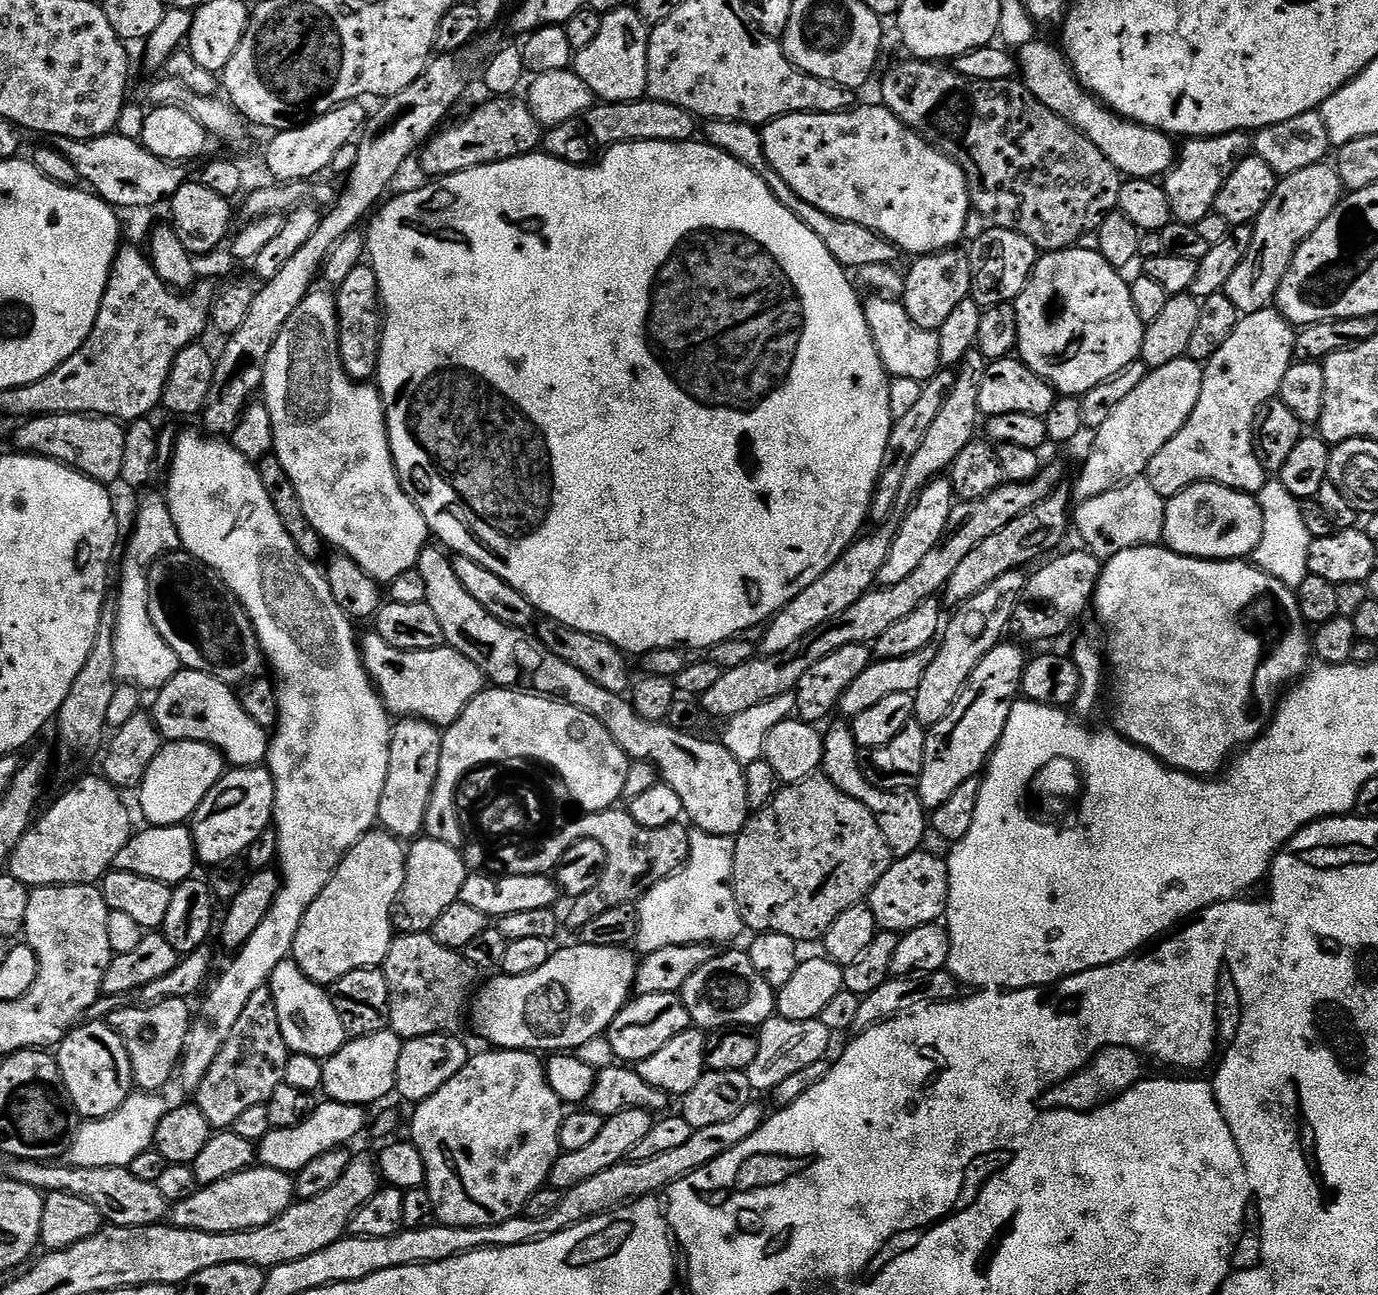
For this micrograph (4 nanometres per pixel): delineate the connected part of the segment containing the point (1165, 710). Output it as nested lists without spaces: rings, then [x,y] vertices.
[[[1167,546],[1124,550],[1122,554],[1114,554],[1101,567],[1100,580],[1092,594],[1090,608],[1093,613],[1096,611],[1096,620],[1104,627],[1106,672],[1110,677],[1112,700],[1116,703],[1112,708],[1115,731],[1130,743],[1151,752],[1169,768],[1178,772],[1188,772],[1191,776],[1212,778],[1223,773],[1233,753],[1260,739],[1266,727],[1266,716],[1260,713],[1260,708],[1265,714],[1275,712],[1282,693],[1309,671],[1308,659],[1311,661],[1314,656],[1310,628],[1298,610],[1295,591],[1281,580],[1266,575],[1255,563],[1245,562],[1243,559],[1195,560],[1192,556],[1180,556]]]

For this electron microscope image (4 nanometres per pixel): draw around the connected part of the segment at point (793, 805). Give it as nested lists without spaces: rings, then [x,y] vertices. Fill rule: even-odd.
[[[823,774],[807,776],[805,780],[799,780],[797,784],[781,787],[775,798],[749,819],[740,835],[735,837],[735,842],[736,848],[732,852],[732,889],[736,895],[736,905],[745,929],[753,928],[751,931],[756,934],[761,932],[786,934],[786,938],[794,938],[798,942],[819,941],[823,938],[826,930],[830,930],[830,926],[834,926],[834,918],[838,918],[838,914],[842,914],[842,910],[850,910],[850,906],[861,903],[867,897],[878,882],[878,878],[882,878],[882,874],[886,874],[886,870],[890,870],[894,859],[886,838],[882,838],[880,824],[871,810],[862,806],[862,802],[850,798],[850,794],[842,794],[842,790],[838,790],[838,786],[834,786],[834,782],[830,782],[828,777]]]

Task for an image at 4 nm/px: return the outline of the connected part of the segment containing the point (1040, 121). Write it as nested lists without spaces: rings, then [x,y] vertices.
[[[915,58],[907,59],[902,61],[901,64],[894,65],[885,74],[884,81],[880,84],[881,98],[879,97],[879,99],[882,101],[883,107],[890,109],[907,128],[911,128],[912,131],[924,137],[929,144],[951,158],[962,169],[965,178],[968,180],[968,195],[971,207],[975,211],[977,208],[988,219],[987,223],[991,227],[1014,230],[1018,234],[1030,238],[1030,242],[1034,242],[1034,246],[1041,253],[1061,252],[1064,248],[1079,245],[1083,236],[1095,233],[1100,229],[1107,216],[1111,212],[1117,211],[1120,203],[1120,185],[1122,183],[1120,171],[1112,165],[1110,158],[1106,158],[1106,154],[1102,154],[1102,150],[1098,150],[1098,146],[1094,146],[1094,142],[1090,142],[1088,136],[1078,131],[1069,120],[1064,120],[1058,114],[1054,114],[1054,110],[1042,106],[1042,102],[1038,102],[1038,98],[1032,96],[1023,83],[1011,79],[998,80],[995,84],[987,84],[981,80],[968,80],[965,76],[959,76],[951,67],[941,66],[936,62]]]

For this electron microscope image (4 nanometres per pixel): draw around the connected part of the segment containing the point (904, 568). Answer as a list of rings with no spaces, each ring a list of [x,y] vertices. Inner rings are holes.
[[[937,478],[924,487],[919,496],[912,501],[912,507],[903,513],[904,521],[896,528],[896,537],[892,539],[890,554],[886,554],[886,566],[882,566],[879,587],[898,586],[898,582],[910,578],[918,566],[926,559],[930,550],[940,547],[940,541],[948,533],[950,514],[954,507],[952,481],[948,478]]]

